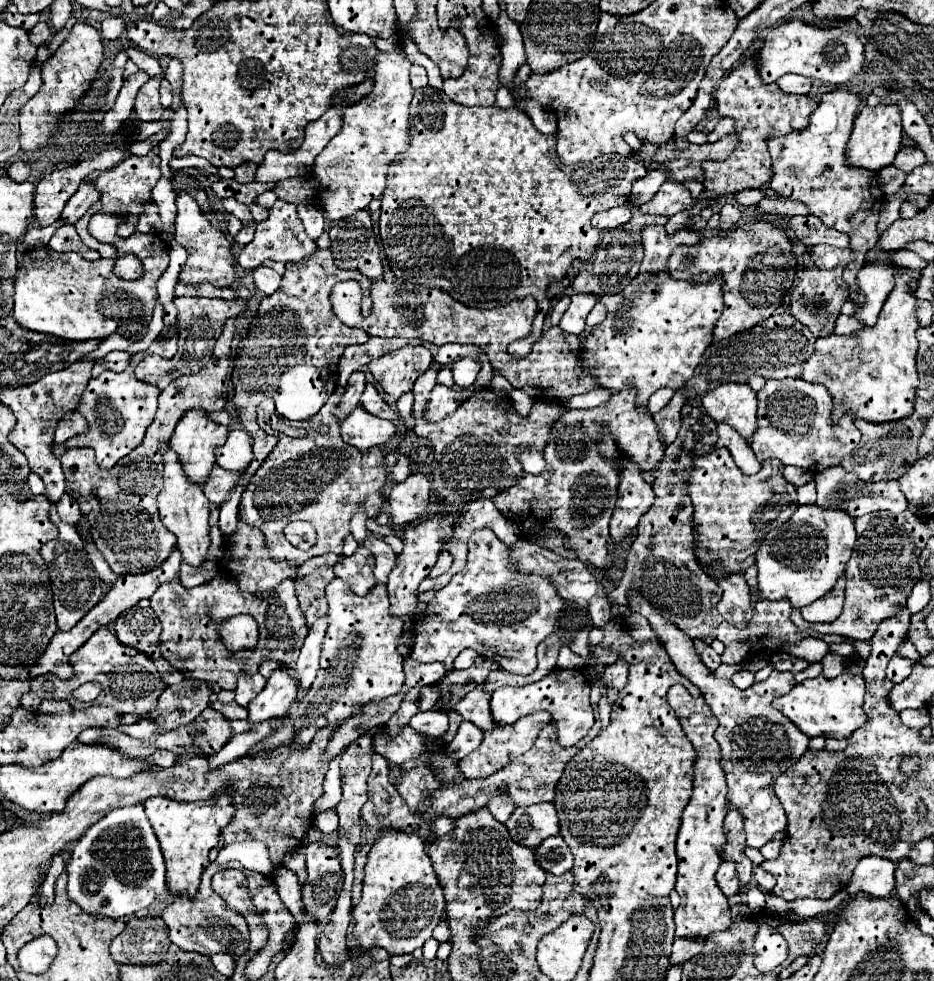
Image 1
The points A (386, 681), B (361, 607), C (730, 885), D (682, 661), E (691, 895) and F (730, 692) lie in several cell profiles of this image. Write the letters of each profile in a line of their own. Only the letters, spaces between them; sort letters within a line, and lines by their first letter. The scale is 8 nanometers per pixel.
A B
C
D F
E

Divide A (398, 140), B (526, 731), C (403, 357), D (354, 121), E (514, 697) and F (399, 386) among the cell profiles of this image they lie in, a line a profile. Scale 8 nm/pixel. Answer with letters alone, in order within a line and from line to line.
A D
B
C F
E

